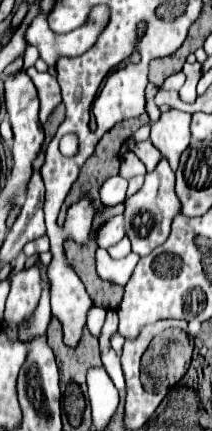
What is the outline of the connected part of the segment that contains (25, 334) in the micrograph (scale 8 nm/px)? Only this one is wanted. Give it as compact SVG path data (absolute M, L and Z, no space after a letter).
M49 283L43 285L43 293L41 293L41 299L39 299L39 305L35 307L33 315L17 327L19 331L19 339L23 343L35 339L35 337L41 337L45 335L47 331L47 325L49 325L49 317L51 317L51 309L49 309Z

